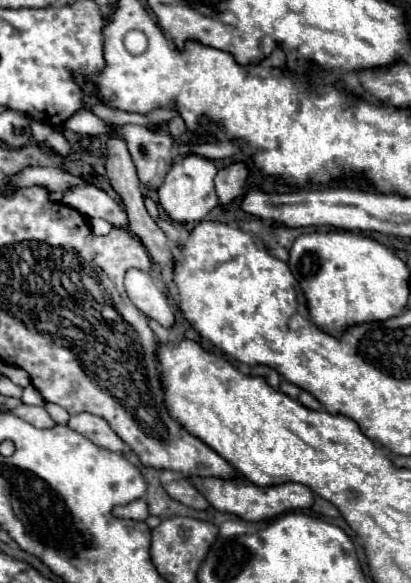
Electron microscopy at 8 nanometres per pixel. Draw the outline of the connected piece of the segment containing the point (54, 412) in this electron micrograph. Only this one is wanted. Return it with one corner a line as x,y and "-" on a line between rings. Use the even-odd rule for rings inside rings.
46,404
44,408
46,408
46,410
48,410
48,414
52,416
52,420
54,420
54,422
58,422
58,424
66,424
66,422
68,422
68,418
70,418
70,416
68,416
68,412
66,412
62,406
58,406
58,404

